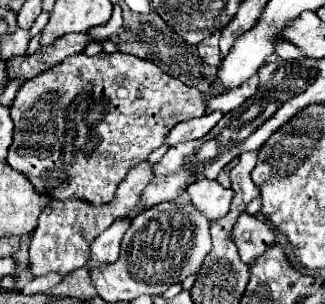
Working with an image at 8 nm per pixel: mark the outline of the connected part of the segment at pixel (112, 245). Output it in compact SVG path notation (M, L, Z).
M117 219L107 231L103 231L91 247L91 257L87 263L87 271L95 271L101 265L113 263L119 257L119 243L129 227L129 219Z

